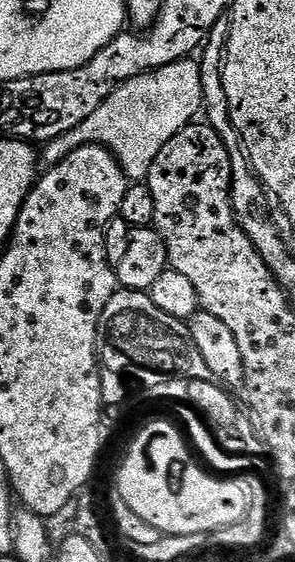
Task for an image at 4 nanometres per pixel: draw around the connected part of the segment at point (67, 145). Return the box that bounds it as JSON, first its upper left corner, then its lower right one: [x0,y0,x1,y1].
[41,57,202,180]

